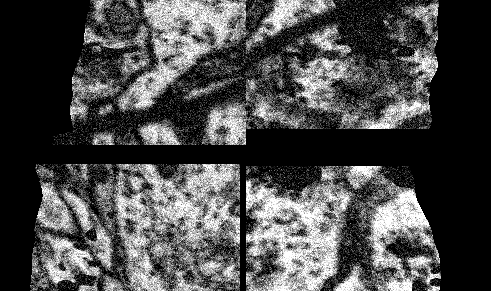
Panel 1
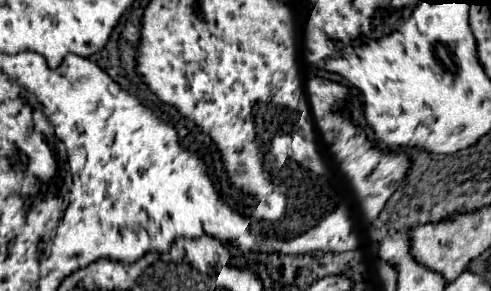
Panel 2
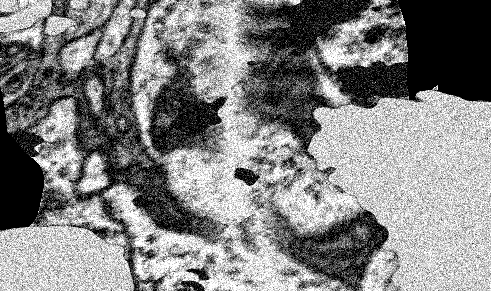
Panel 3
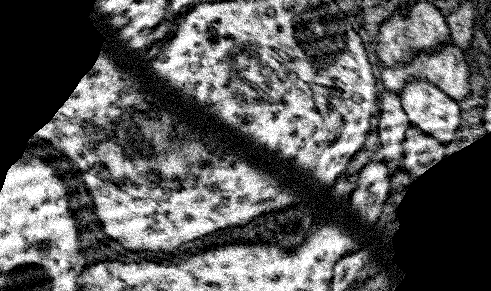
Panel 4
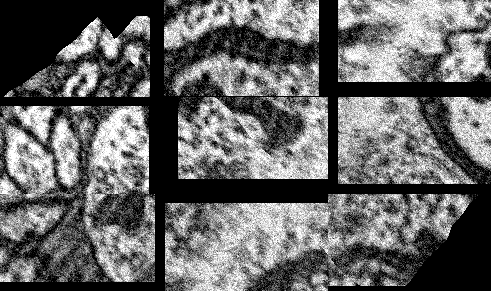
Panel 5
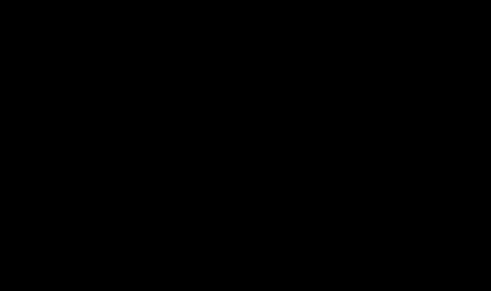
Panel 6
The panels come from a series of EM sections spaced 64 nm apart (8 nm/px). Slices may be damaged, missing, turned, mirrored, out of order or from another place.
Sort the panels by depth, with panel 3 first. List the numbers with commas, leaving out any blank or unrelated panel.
3, 2, 5, 4, 1

